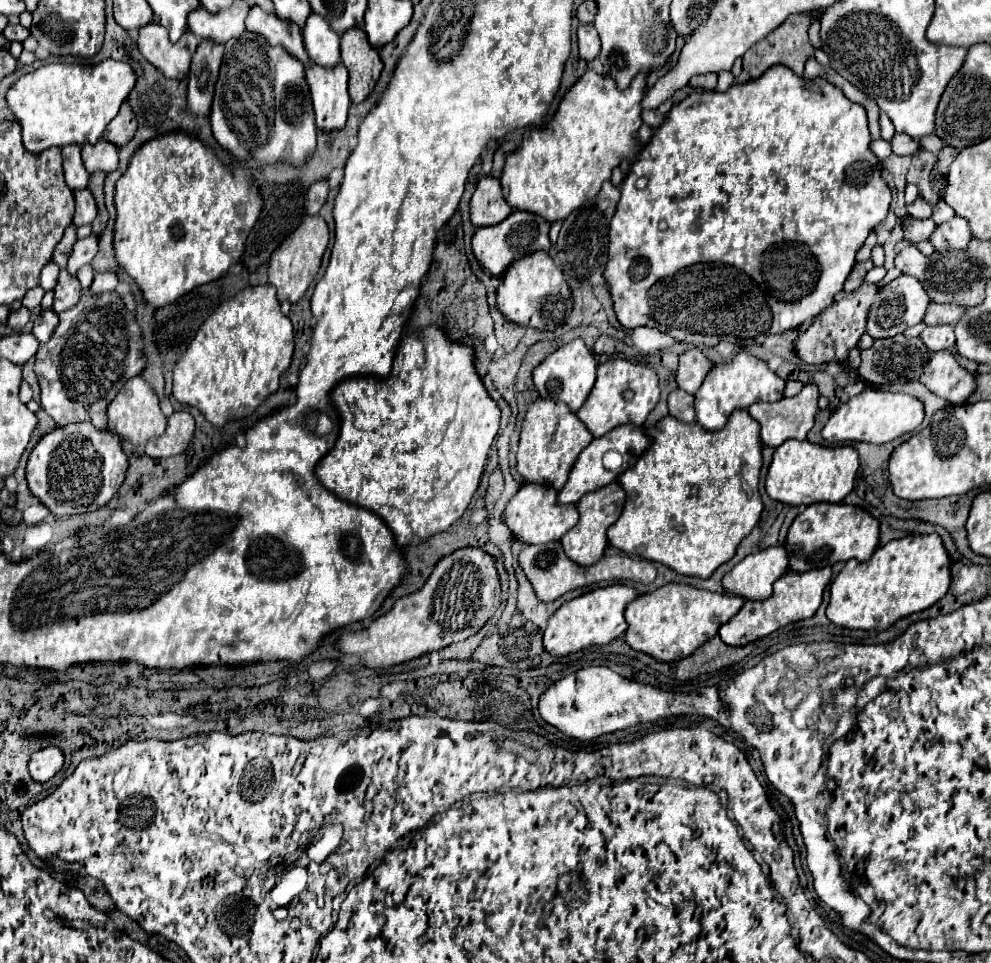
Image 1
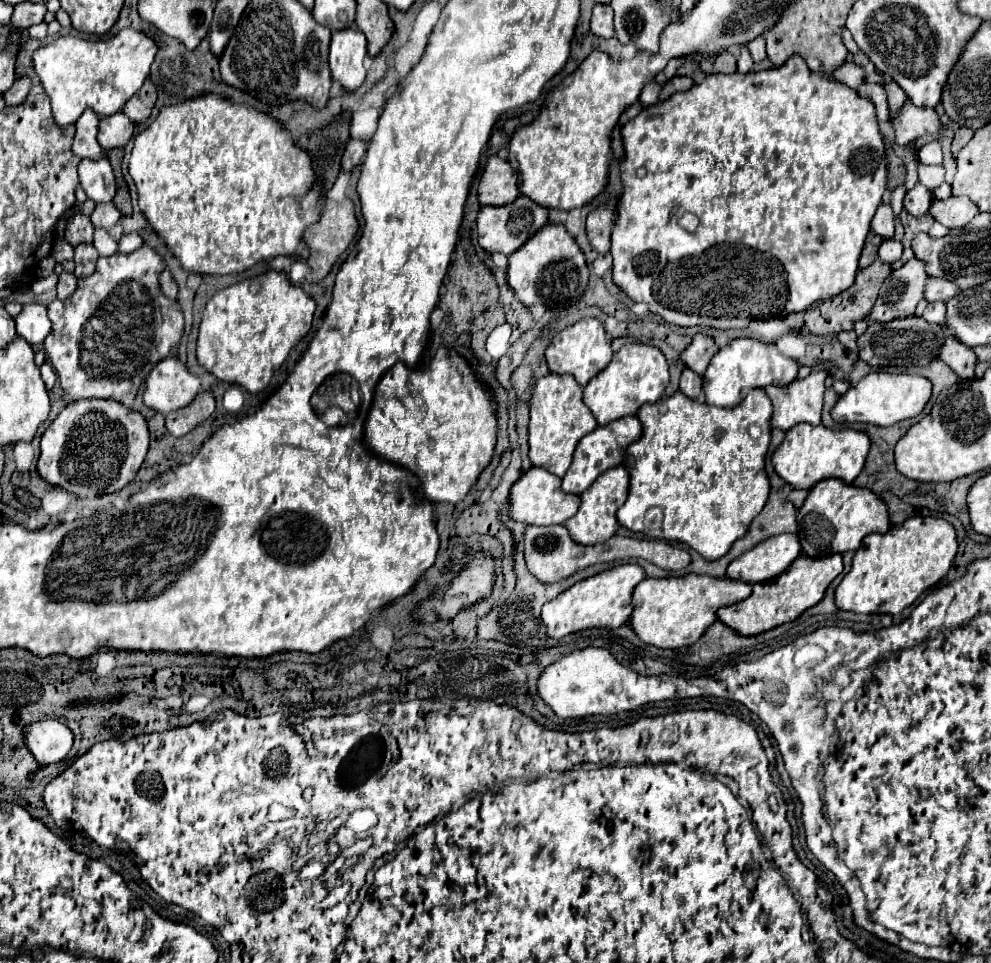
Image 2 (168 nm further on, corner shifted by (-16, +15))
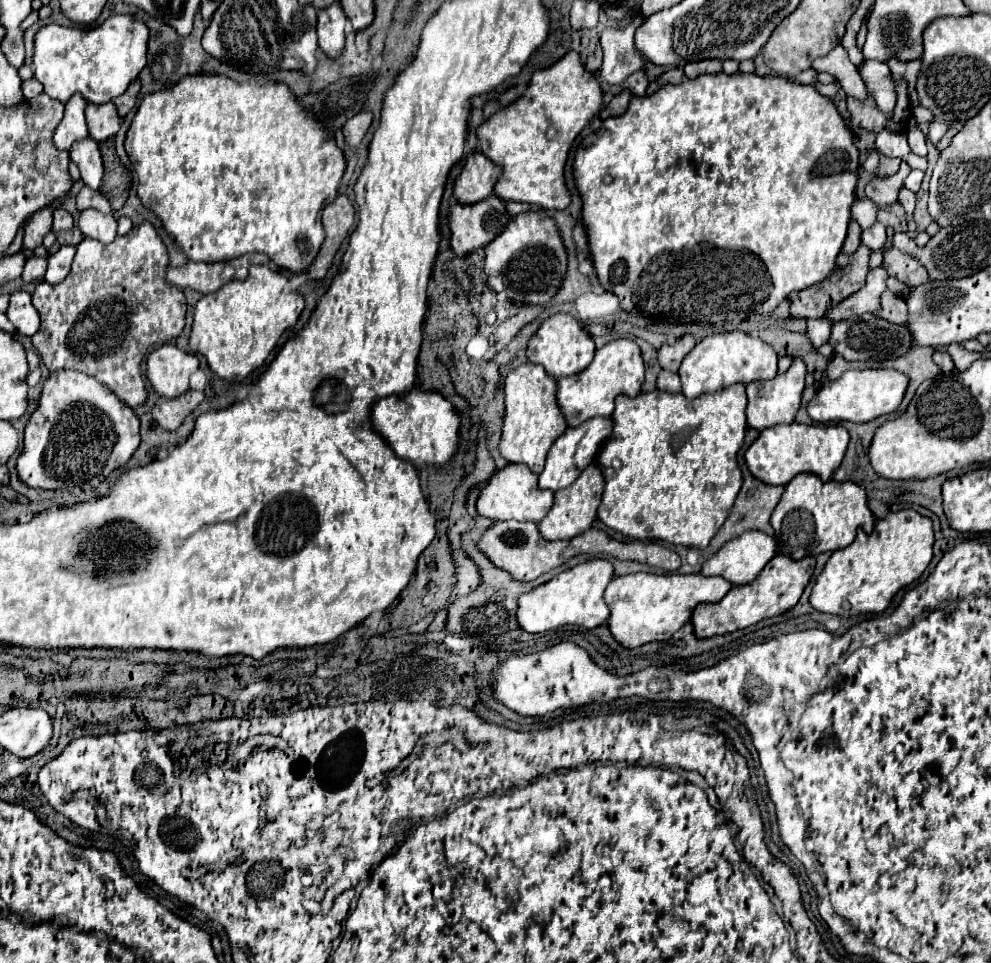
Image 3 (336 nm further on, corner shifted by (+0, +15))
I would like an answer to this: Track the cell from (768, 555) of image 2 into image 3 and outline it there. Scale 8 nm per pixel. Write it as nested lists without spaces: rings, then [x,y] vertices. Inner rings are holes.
[[[746,532],[726,542],[704,566],[704,576],[722,576],[730,584],[752,584],[762,568],[776,556],[776,542],[766,532]]]

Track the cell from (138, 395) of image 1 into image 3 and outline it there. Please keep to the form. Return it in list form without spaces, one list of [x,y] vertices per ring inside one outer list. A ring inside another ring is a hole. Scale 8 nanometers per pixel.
[[[168,342],[148,354],[146,382],[160,398],[176,398],[188,390],[188,378],[196,370],[198,358]]]

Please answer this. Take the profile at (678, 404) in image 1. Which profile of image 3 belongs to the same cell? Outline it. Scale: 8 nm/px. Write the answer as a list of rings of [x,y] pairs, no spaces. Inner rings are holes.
[[[662,370],[660,376],[658,376],[658,382],[656,382],[658,390],[664,390],[664,392],[680,392],[682,390],[682,384],[680,384],[680,376],[674,374],[674,372],[668,372],[668,370]]]

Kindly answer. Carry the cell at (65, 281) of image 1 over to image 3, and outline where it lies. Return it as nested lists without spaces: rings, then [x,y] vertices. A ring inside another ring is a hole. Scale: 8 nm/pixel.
[[[76,226],[72,230],[57,234],[57,241],[60,242],[60,246],[78,246],[82,240],[84,240],[84,236]]]

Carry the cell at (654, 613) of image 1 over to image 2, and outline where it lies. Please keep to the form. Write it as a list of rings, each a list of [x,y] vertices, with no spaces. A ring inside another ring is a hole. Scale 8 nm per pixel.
[[[672,576],[672,578],[646,578],[634,588],[630,626],[638,638],[658,648],[680,648],[694,644],[704,630],[716,622],[716,610],[746,600],[752,594],[752,584],[714,578],[714,576]]]

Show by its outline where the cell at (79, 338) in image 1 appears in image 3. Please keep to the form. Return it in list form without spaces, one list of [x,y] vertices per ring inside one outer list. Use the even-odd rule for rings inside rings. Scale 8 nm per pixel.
[[[144,222],[134,226],[126,236],[116,238],[110,244],[84,238],[72,260],[70,274],[56,286],[40,282],[32,294],[32,304],[40,314],[40,328],[32,336],[44,366],[48,372],[60,372],[66,368],[84,372],[108,386],[124,404],[136,408],[146,400],[148,388],[142,374],[144,352],[160,342],[170,342],[184,328],[186,318],[186,296],[182,290],[172,288],[164,282],[164,270],[168,264],[168,252],[156,230]]]

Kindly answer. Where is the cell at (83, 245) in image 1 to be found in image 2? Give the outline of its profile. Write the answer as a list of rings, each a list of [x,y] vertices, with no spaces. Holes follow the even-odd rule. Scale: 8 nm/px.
[[[108,202],[108,204],[96,204],[94,212],[90,214],[94,228],[100,228],[102,226],[106,230],[110,230],[120,220],[120,216],[122,214],[118,212],[118,208],[112,202]]]

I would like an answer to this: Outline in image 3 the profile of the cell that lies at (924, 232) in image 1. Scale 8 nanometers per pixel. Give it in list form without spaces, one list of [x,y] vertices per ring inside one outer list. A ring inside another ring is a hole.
[[[902,161],[900,164],[900,170],[892,176],[886,176],[886,178],[872,178],[866,186],[866,196],[880,204],[880,206],[892,206],[898,202],[898,192],[900,192],[900,186],[904,186],[904,180],[906,176],[910,174],[910,166],[906,162]]]

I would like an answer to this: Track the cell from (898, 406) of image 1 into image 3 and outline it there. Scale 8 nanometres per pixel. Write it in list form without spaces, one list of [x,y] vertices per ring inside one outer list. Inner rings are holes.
[[[852,370],[834,380],[832,384],[822,386],[814,400],[808,404],[808,416],[814,422],[832,422],[832,420],[850,420],[856,424],[870,422],[878,416],[894,412],[908,388],[908,376],[896,372],[896,370]]]

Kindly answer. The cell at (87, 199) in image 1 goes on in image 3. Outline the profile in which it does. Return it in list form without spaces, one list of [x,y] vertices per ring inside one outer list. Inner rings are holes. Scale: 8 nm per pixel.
[[[86,138],[82,142],[72,144],[70,160],[78,166],[84,186],[88,186],[90,190],[98,190],[102,174],[104,174],[98,144],[92,138]]]

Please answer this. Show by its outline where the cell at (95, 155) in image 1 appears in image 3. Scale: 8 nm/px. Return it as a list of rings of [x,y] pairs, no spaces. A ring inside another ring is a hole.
[[[114,102],[110,104],[88,104],[86,106],[86,124],[88,132],[96,142],[104,142],[114,136],[120,128],[120,116],[116,114]]]

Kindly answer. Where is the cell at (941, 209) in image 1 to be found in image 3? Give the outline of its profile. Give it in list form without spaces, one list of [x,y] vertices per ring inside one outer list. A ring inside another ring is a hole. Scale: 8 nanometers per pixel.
[[[912,170],[910,176],[908,176],[906,182],[904,182],[904,188],[912,190],[912,192],[918,192],[920,186],[922,186],[922,178],[924,178],[924,174],[922,174],[920,170]]]

